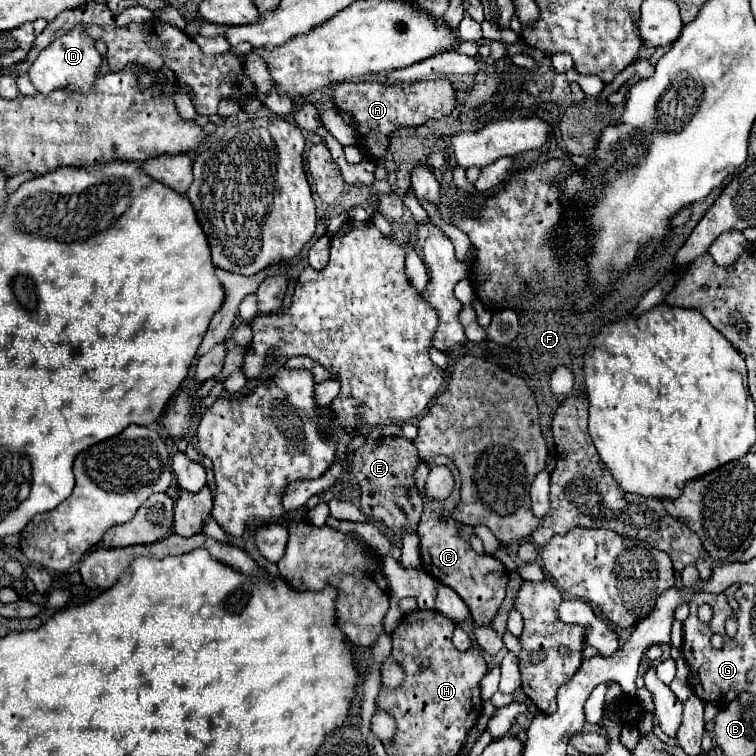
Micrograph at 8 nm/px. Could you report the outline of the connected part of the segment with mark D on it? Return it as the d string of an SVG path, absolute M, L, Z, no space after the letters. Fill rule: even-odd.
M76 26L70 32L66 32L64 36L56 38L50 46L46 46L38 54L38 58L34 60L34 64L28 70L28 76L40 94L50 94L52 90L66 88L66 86L72 86L76 90L88 90L94 84L94 78L98 76L100 64L102 64L102 56L94 48L92 38L88 38L84 34L82 26Z

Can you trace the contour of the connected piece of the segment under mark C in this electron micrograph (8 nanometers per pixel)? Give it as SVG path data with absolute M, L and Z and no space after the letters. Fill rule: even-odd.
M442 456L434 458L432 462L420 462L420 466L416 468L414 478L416 478L416 486L418 486L420 494L424 494L424 498L426 498L426 510L424 510L424 514L420 518L420 524L418 524L422 568L430 576L442 580L452 590L456 590L456 594L470 608L472 620L476 624L490 624L492 618L496 616L498 608L500 608L500 600L506 594L508 576L506 576L506 568L504 568L504 564L500 560L496 560L490 554L478 554L478 552L474 552L472 546L458 536L458 522L448 512L460 500L460 494L458 494L460 492L460 482L458 482L458 472L456 472L454 464L448 458L442 458ZM426 464L444 464L444 466L448 466L454 472L456 484L454 484L454 490L450 492L448 498L444 498L444 500L432 500L432 498L426 496L426 478L430 474L430 466L426 466Z

